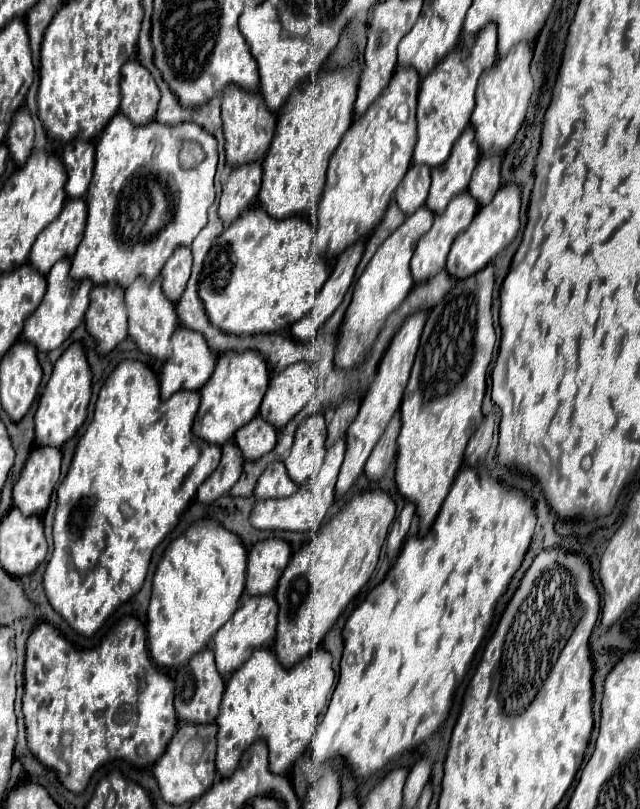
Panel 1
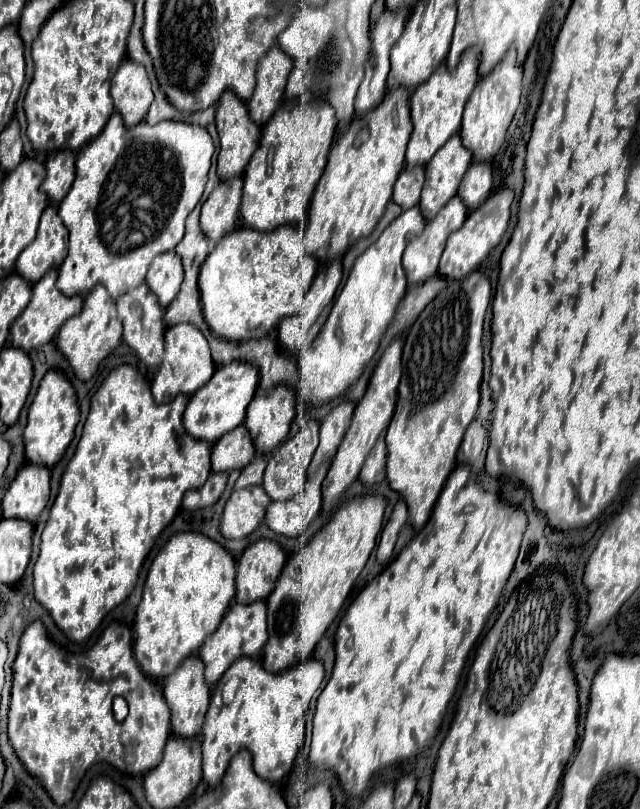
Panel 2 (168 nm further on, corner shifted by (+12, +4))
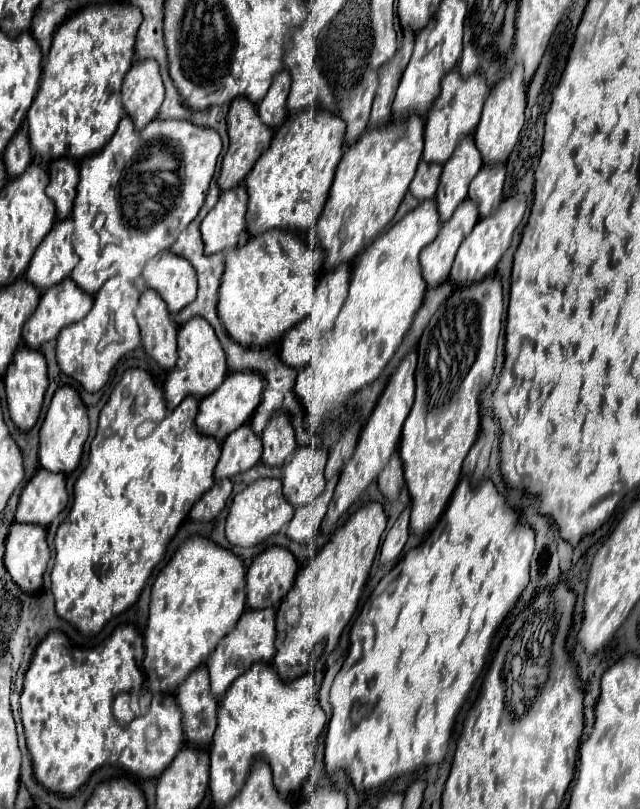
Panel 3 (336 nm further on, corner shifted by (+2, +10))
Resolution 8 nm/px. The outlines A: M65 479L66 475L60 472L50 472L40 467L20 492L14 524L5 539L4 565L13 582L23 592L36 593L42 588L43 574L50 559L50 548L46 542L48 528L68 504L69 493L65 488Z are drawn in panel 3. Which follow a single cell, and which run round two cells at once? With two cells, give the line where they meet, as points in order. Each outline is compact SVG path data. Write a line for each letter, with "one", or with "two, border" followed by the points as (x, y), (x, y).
A: two, border (14, 521), (37, 523), (47, 529)

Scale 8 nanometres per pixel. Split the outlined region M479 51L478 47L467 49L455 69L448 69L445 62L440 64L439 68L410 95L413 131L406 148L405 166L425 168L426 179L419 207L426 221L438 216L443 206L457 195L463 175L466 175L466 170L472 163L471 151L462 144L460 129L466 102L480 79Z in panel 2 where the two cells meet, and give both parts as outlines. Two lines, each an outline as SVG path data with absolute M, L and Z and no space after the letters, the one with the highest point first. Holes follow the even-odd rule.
M478 47L467 49L462 54L462 58L455 69L448 69L445 62L440 64L439 68L410 95L413 131L406 148L406 167L422 166L425 168L426 164L433 159L433 155L437 153L437 150L451 136L460 133L466 102L480 79L478 74L479 51Z
M456 133L426 164L426 179L419 202L426 221L438 216L443 206L457 195L463 175L471 163L471 151L463 146L460 133Z

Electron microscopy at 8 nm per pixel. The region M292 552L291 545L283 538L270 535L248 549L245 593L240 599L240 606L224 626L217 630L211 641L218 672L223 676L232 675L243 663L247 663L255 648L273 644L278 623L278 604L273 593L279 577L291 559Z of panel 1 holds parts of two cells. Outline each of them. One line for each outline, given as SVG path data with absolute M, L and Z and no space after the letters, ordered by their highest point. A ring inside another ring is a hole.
M269 535L254 543L248 549L244 591L253 596L273 594L292 552L291 545L279 536Z
M245 592L235 614L212 637L211 644L218 672L225 677L230 676L243 663L247 663L255 648L271 646L276 636L277 623L278 604L273 594L253 596Z

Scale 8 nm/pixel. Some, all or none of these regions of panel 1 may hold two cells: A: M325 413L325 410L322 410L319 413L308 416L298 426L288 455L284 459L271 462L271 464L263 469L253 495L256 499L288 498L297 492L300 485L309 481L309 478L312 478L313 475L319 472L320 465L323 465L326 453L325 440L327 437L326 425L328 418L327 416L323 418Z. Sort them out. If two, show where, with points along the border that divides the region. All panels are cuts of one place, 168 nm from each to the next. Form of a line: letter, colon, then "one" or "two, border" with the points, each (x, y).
A: two, border (284, 459), (282, 463), (286, 473), (299, 486)

